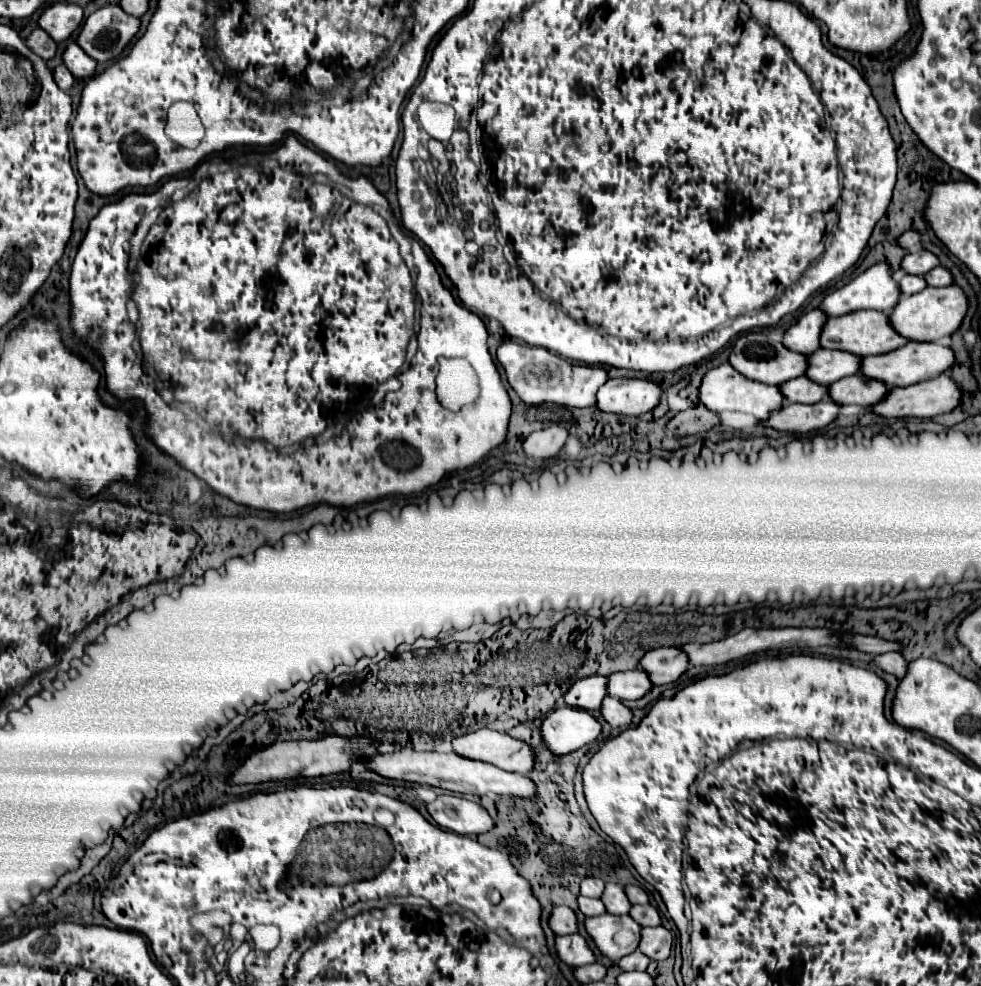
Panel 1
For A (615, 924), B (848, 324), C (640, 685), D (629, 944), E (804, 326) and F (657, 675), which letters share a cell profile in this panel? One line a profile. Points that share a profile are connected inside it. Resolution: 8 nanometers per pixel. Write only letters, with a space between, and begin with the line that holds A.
A D
B
C
E
F

